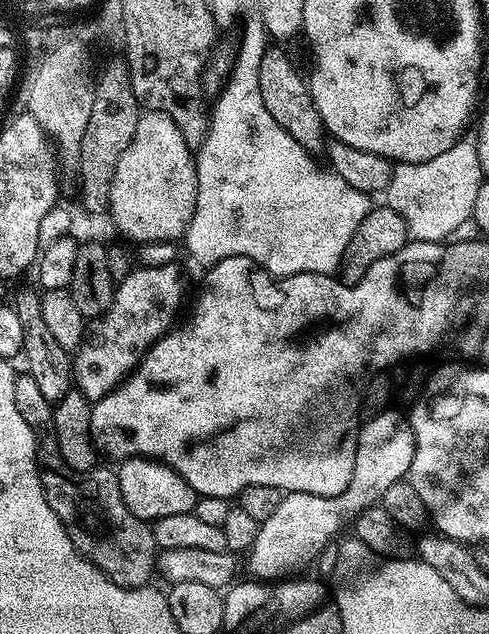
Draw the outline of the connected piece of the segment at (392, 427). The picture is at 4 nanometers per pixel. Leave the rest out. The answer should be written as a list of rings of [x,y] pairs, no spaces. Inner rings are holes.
[[[378,410],[371,420],[363,419],[358,430],[356,442],[356,466],[352,470],[352,482],[348,490],[335,496],[285,493],[271,516],[258,525],[256,542],[251,546],[248,559],[255,577],[262,582],[274,582],[285,577],[293,568],[310,564],[330,544],[330,539],[342,527],[353,525],[366,508],[375,507],[381,501],[388,486],[407,479],[416,454],[416,438],[410,425],[409,415],[403,412]]]

